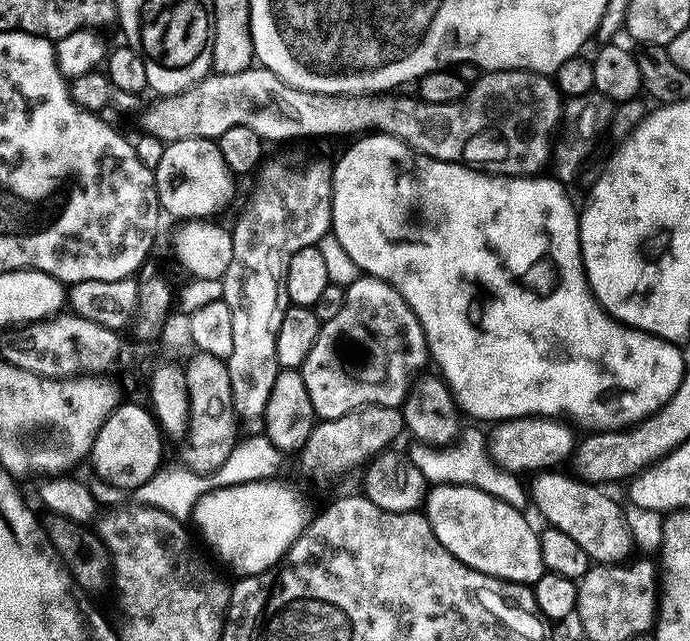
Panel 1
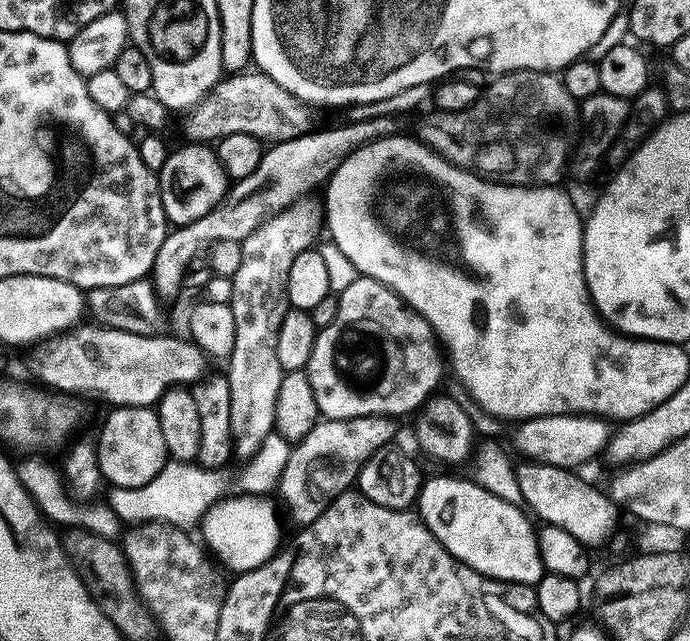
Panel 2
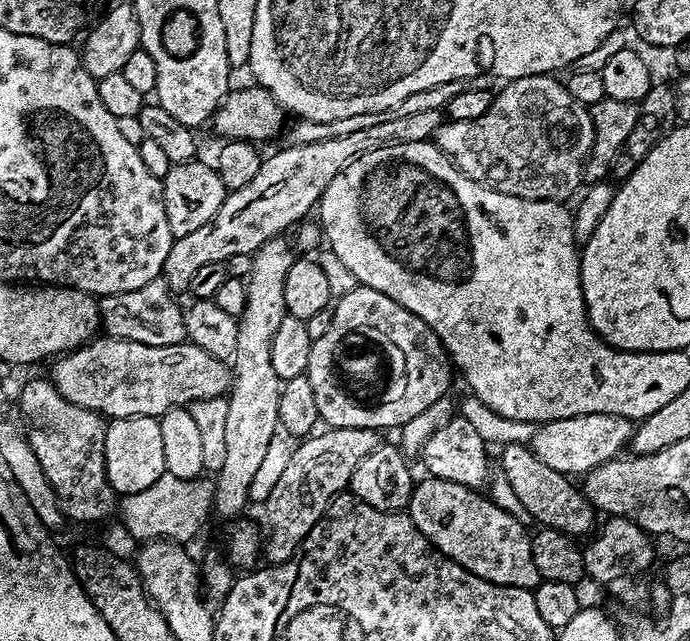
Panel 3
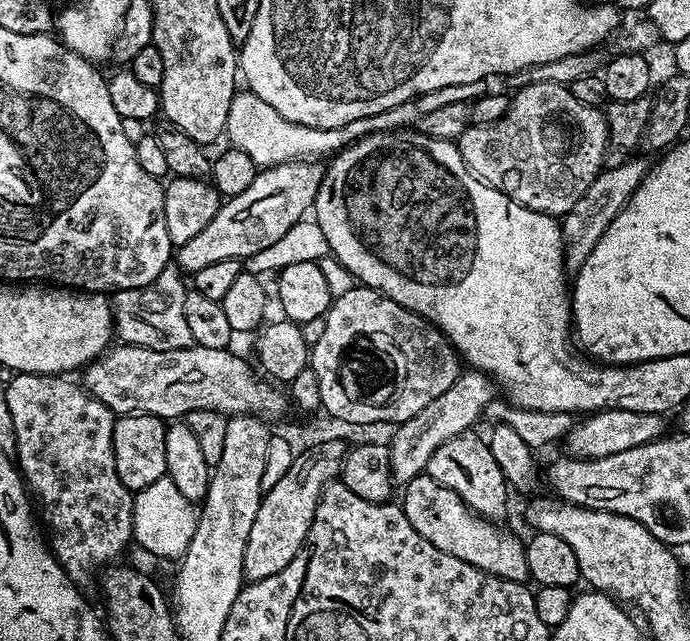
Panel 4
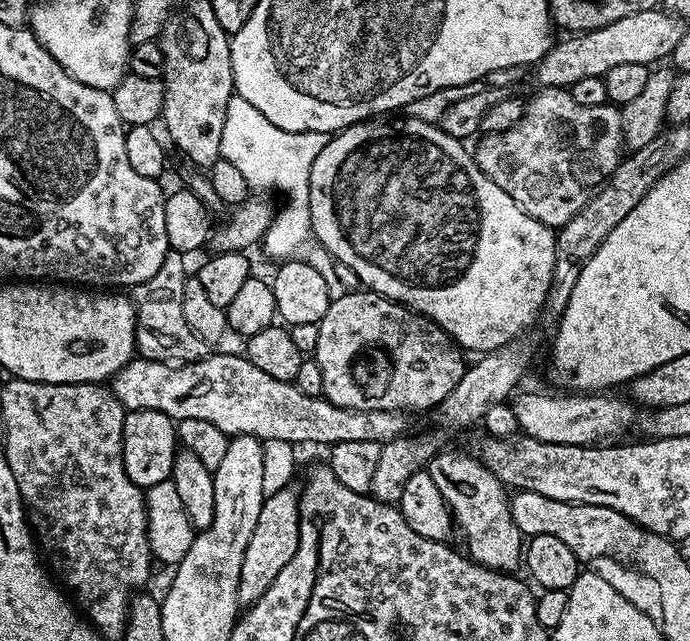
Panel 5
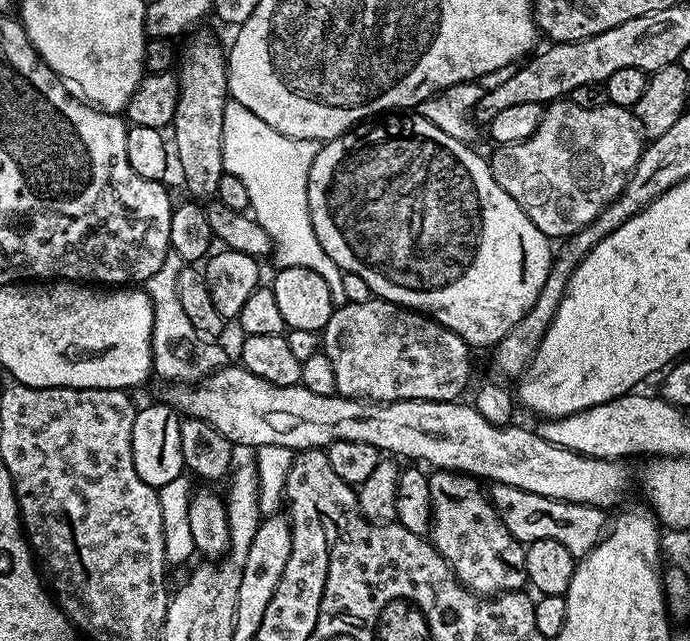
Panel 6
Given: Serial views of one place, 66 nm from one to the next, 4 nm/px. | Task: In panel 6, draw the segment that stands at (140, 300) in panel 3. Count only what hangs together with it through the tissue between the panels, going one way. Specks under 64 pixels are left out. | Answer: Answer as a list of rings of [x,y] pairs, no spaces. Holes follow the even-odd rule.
[[[169,251],[162,262],[158,274],[146,282],[146,291],[154,310],[152,327],[152,367],[155,375],[164,380],[176,380],[177,385],[184,386],[189,382],[216,372],[229,363],[228,356],[220,342],[213,342],[194,330],[190,318],[182,311],[182,302],[178,299],[178,274],[186,267],[186,261],[177,252]]]

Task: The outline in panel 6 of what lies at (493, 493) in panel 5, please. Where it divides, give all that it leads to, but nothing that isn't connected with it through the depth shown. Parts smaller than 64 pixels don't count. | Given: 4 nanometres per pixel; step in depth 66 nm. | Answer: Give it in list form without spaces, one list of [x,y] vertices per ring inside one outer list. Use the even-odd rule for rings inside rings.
[[[436,470],[428,476],[428,485],[432,499],[430,539],[442,554],[442,558],[454,570],[461,584],[481,598],[495,598],[501,592],[521,591],[528,584],[528,575],[524,569],[525,545],[516,540],[514,534],[510,534],[492,505],[489,493],[480,489],[481,481],[455,470]]]

